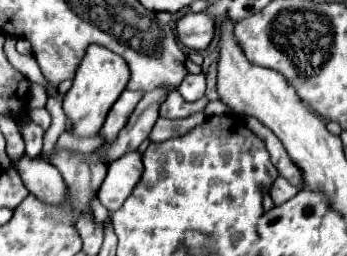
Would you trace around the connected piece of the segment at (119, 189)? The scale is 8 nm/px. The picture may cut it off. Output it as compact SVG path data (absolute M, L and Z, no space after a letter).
M139 151L121 155L119 159L109 163L109 171L97 193L97 199L111 213L117 211L125 203L125 199L131 195L133 187L139 183L141 173L143 173L143 161Z

